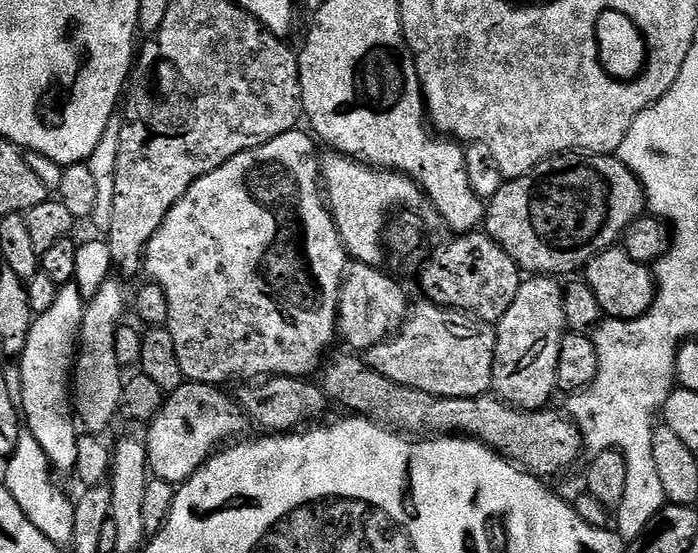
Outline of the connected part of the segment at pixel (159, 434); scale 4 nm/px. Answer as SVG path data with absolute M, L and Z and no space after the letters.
M185 382L160 407L160 413L147 425L148 472L155 479L179 486L189 480L208 459L243 430L246 420L240 405L217 385Z

